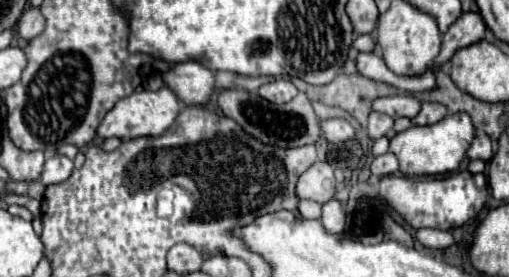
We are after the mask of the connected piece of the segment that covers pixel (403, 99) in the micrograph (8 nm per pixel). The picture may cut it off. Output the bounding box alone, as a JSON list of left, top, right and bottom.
[374,95,420,119]

